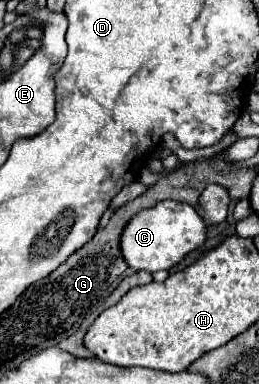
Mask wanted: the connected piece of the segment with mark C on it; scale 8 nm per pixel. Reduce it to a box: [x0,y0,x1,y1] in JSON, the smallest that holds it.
[119,199,205,271]

